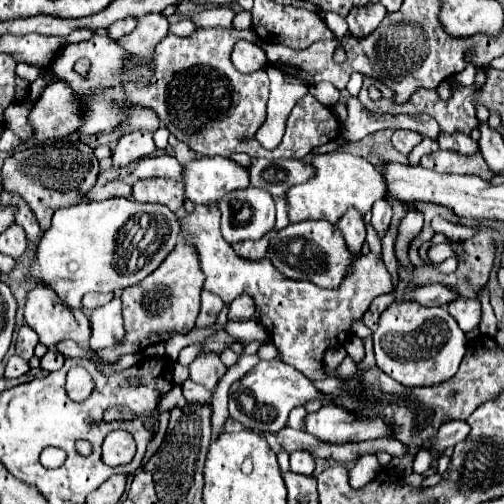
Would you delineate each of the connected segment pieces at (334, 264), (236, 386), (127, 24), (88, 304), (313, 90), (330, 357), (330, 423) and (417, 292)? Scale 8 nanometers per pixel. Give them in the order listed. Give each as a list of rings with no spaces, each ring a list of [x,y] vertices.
[[[303,220],[301,224],[289,224],[287,228],[273,234],[267,256],[287,278],[307,280],[321,288],[339,288],[341,280],[349,274],[353,260],[359,258],[361,252],[349,254],[341,232],[333,224],[327,224],[325,220]]]
[[[259,362],[251,372],[247,372],[241,380],[233,382],[229,390],[229,416],[239,420],[243,426],[257,432],[277,432],[285,426],[291,408],[303,406],[311,398],[321,398],[313,382],[297,372],[297,368],[287,366],[285,362]]]
[[[123,18],[123,20],[113,22],[113,24],[107,28],[107,36],[109,36],[111,40],[119,40],[121,36],[131,34],[133,28],[135,28],[135,18]]]
[[[87,293],[83,296],[83,308],[85,308],[85,310],[95,310],[95,308],[107,304],[109,300],[113,300],[113,296],[115,296],[113,293]]]
[[[329,82],[311,84],[311,86],[309,86],[309,94],[313,94],[313,96],[315,96],[323,106],[327,106],[327,108],[335,106],[337,100],[341,98],[341,92],[339,92],[333,84],[329,84]]]
[[[337,346],[337,348],[331,348],[331,350],[327,350],[325,352],[325,356],[323,356],[323,362],[329,366],[329,368],[337,368],[339,364],[341,364],[341,360],[345,358],[345,348],[343,346]]]
[[[331,404],[321,406],[317,412],[307,414],[303,430],[329,444],[375,440],[389,436],[391,432],[391,428],[381,418],[359,420],[355,414]]]
[[[429,284],[429,286],[419,286],[415,290],[409,290],[401,296],[401,300],[415,300],[421,306],[445,306],[449,300],[457,298],[457,294],[441,284]]]

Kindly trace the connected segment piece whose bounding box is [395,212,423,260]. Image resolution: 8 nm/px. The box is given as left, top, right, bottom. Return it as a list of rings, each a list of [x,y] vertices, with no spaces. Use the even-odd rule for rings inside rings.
[[[407,212],[407,216],[403,218],[401,224],[403,224],[403,230],[397,236],[395,250],[397,250],[397,258],[405,260],[405,250],[407,250],[409,240],[413,240],[423,228],[423,214],[421,212]]]

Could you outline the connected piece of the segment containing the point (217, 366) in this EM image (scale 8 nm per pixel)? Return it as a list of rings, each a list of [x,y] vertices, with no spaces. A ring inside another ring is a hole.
[[[203,354],[203,356],[197,356],[189,364],[189,372],[191,372],[193,382],[203,384],[205,388],[213,390],[217,382],[221,380],[221,376],[227,372],[227,368],[221,362],[221,358],[217,358],[215,354]]]

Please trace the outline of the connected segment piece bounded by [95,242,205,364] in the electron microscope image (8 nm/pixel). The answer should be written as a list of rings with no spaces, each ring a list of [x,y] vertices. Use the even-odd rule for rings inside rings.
[[[179,242],[177,248],[163,260],[163,264],[157,268],[157,272],[153,272],[153,276],[147,276],[145,280],[141,280],[141,284],[129,286],[123,292],[123,324],[125,324],[125,340],[121,346],[111,346],[111,348],[103,348],[95,352],[97,362],[103,364],[115,364],[121,356],[125,354],[135,354],[135,352],[143,352],[147,346],[157,344],[157,342],[165,342],[169,340],[173,334],[187,334],[195,328],[195,320],[199,314],[199,296],[203,290],[203,272],[199,268],[199,260],[197,260],[197,252],[191,244]]]

